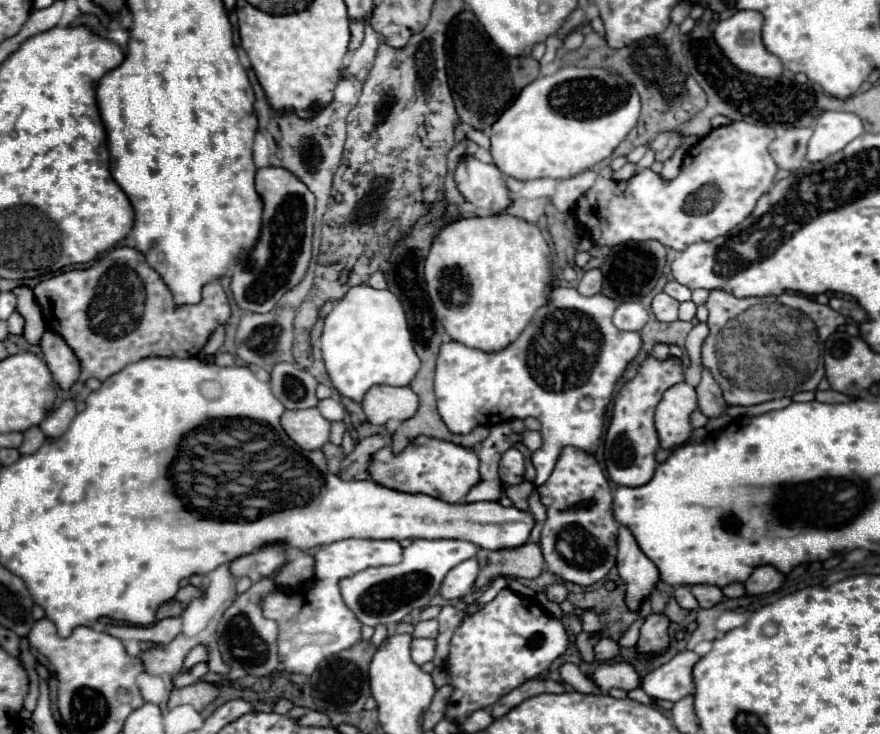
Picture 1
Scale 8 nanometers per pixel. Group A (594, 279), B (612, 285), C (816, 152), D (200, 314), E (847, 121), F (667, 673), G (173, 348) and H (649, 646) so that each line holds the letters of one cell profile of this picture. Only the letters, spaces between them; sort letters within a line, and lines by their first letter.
A
B
C E
D G
F
H

